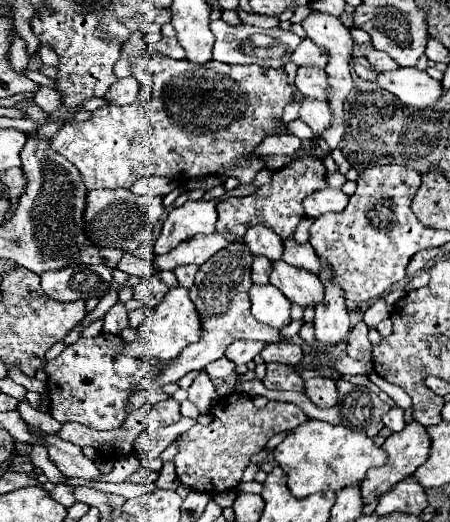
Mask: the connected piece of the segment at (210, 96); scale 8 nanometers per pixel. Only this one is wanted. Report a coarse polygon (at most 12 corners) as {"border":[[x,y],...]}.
{"border":[[128,59],[130,105],[50,141],[88,189],[252,183],[284,69]]}

